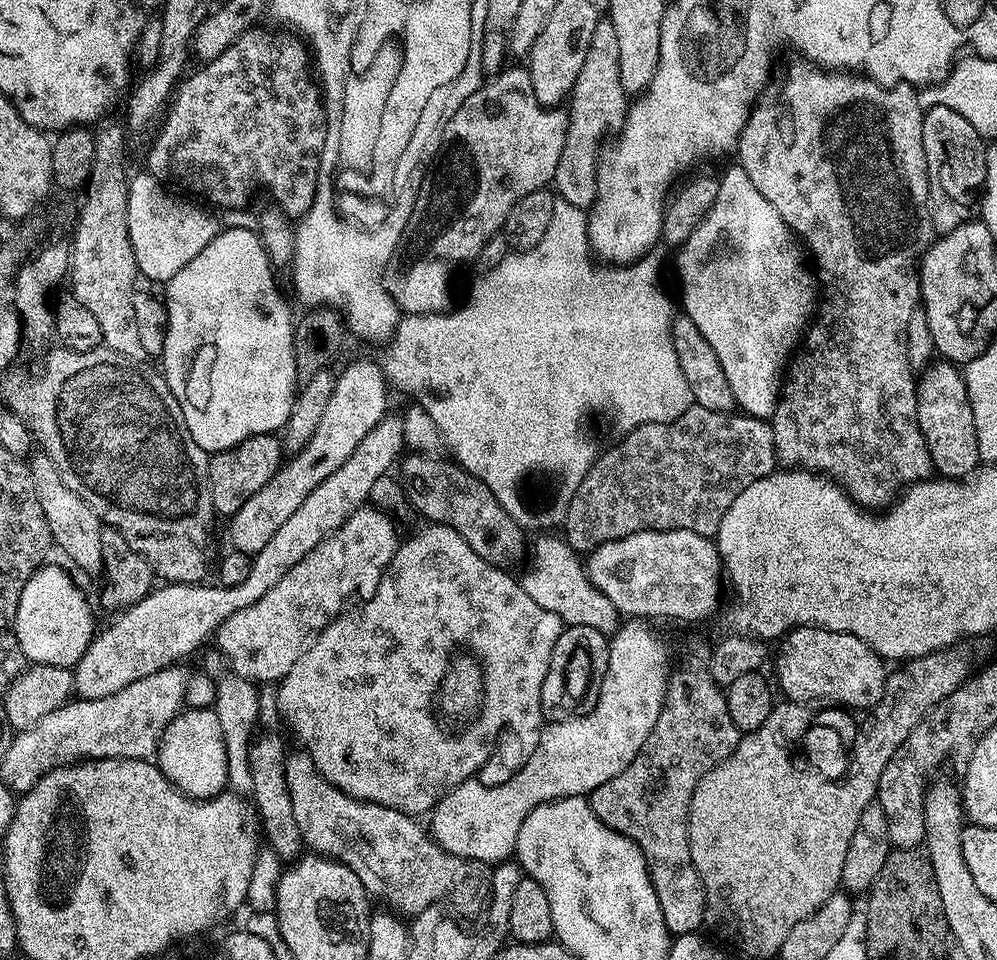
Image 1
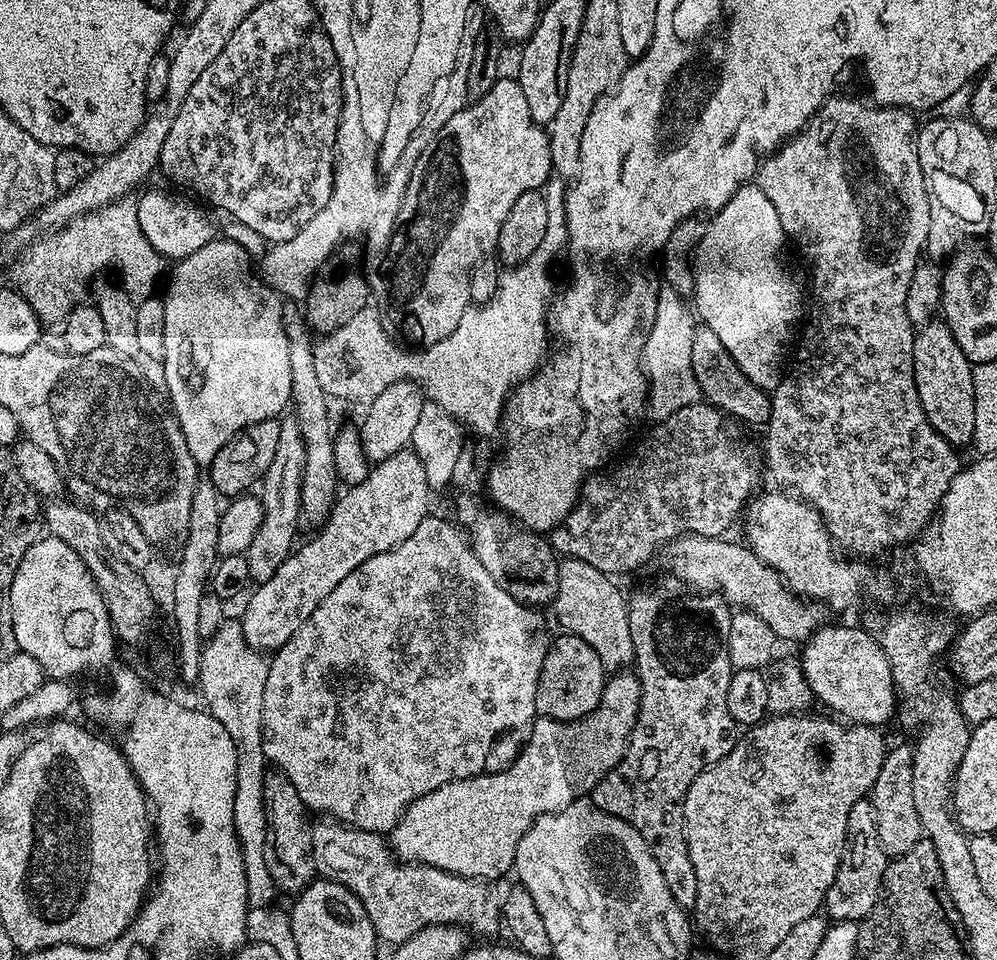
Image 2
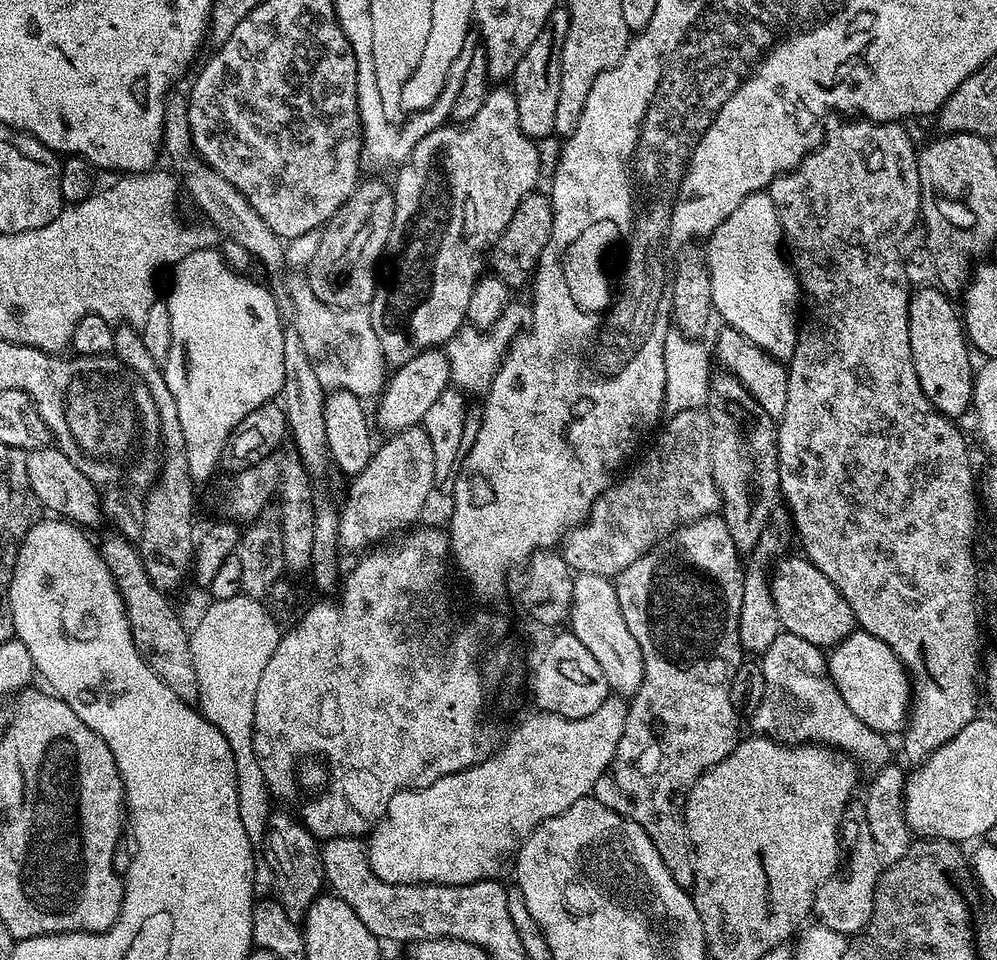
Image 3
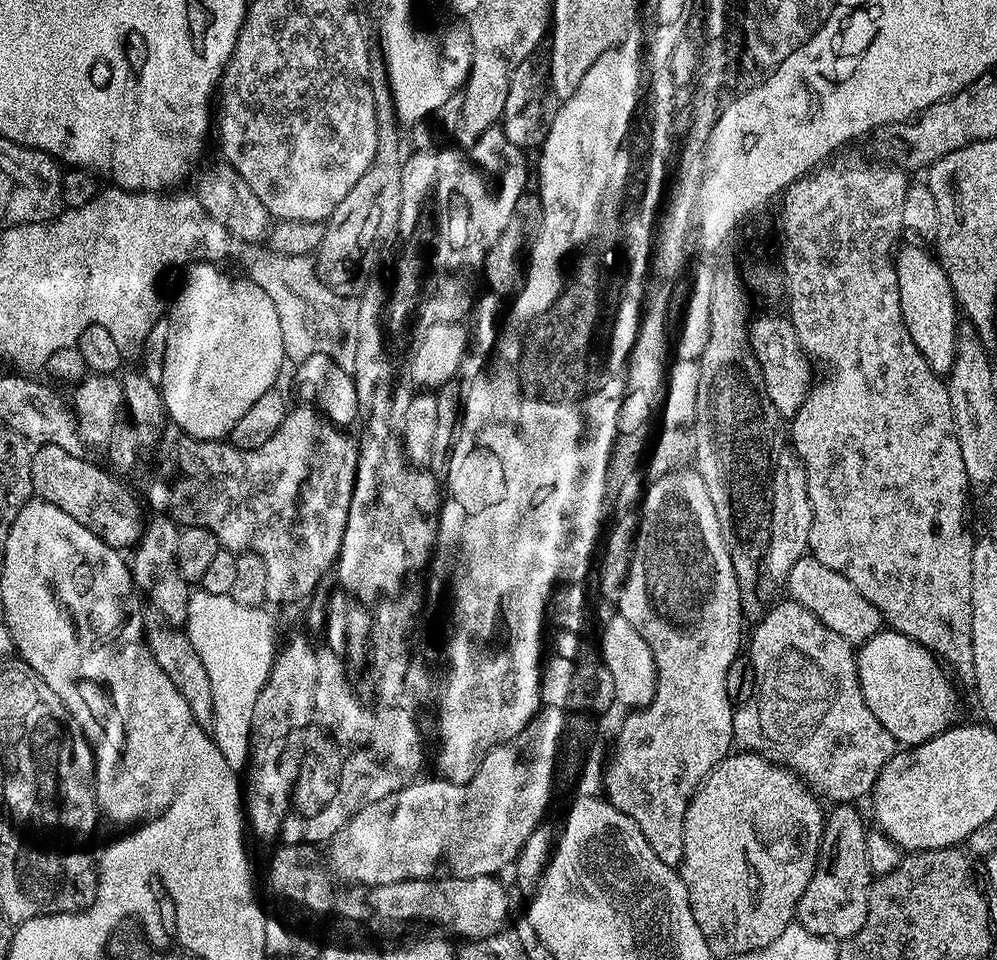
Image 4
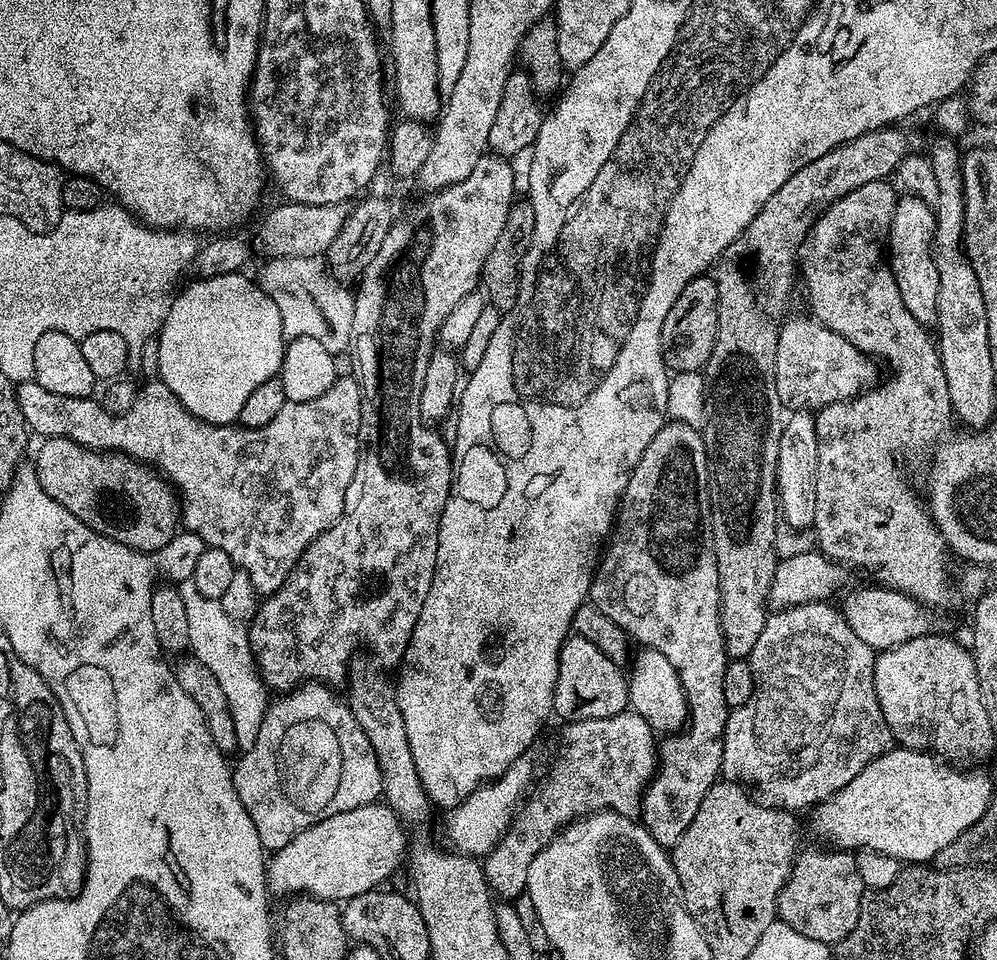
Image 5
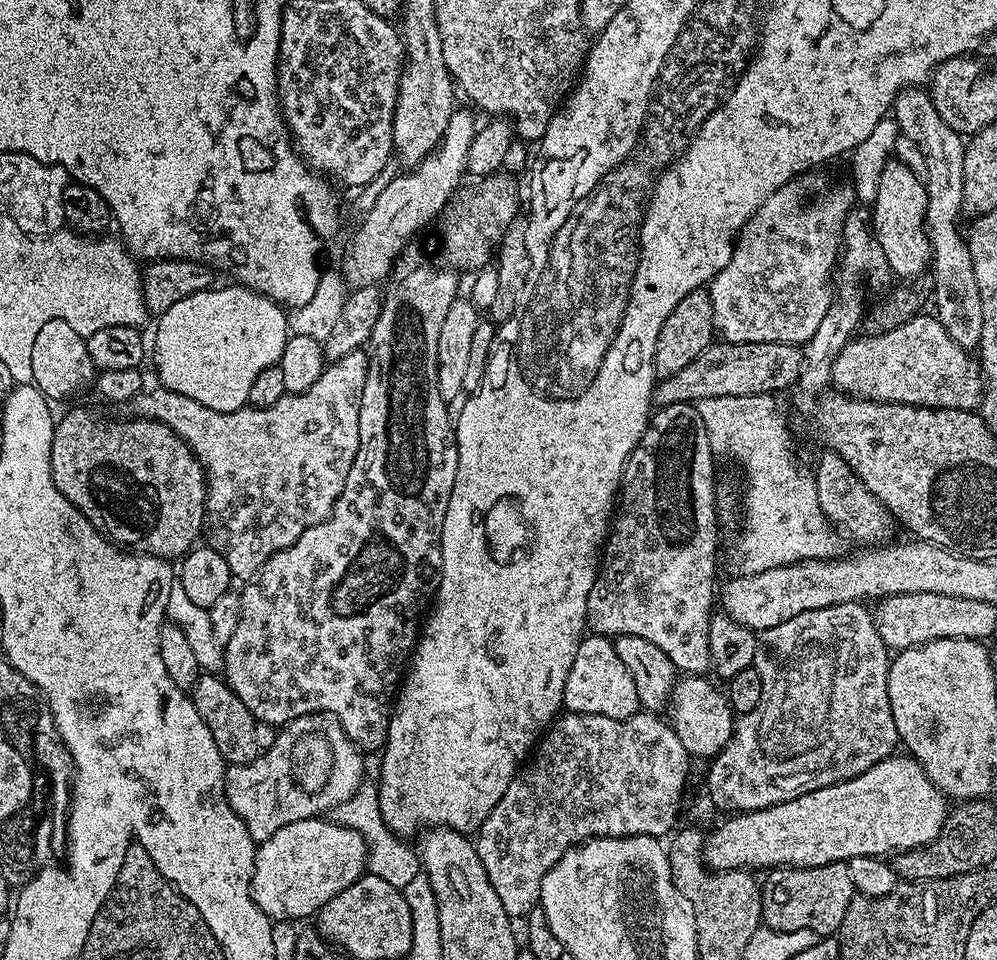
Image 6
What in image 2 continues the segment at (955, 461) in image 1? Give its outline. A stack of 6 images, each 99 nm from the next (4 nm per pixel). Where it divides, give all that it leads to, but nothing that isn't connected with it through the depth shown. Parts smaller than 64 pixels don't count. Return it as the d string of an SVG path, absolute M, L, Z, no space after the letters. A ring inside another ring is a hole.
M929 319L919 325L914 338L914 382L918 390L918 398L922 402L922 410L926 410L926 418L930 426L942 438L946 438L954 446L971 445L974 434L974 366L962 354L962 346L954 342L954 334L945 326L943 319Z

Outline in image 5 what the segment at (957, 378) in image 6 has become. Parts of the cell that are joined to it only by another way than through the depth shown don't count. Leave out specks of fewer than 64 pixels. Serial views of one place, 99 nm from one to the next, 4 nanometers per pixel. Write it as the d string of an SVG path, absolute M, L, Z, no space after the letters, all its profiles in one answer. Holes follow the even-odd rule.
M811 318L805 320L785 319L776 334L776 361L774 362L774 378L778 398L788 410L819 410L827 404L837 404L843 400L853 400L860 393L868 391L877 383L877 361L859 352L850 342L829 328L822 327Z

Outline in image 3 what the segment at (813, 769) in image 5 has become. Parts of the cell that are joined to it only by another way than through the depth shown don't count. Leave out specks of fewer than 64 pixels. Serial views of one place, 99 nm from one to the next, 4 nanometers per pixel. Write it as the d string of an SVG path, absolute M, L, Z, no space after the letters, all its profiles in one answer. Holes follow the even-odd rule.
M781 631L779 636L770 642L770 646L759 657L758 663L764 679L764 697L756 708L751 709L753 733L769 736L772 740L787 744L821 743L831 749L854 759L861 767L879 770L891 763L889 740L883 733L866 726L862 718L850 712L850 706L842 698L836 683L828 675L828 661L825 653L816 644L798 638L798 634Z

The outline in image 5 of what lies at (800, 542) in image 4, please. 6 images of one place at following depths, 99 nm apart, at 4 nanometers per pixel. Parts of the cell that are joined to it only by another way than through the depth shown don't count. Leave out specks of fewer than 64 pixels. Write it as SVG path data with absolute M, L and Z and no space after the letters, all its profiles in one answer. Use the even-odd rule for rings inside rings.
M796 410L785 419L782 438L778 442L776 463L776 499L778 512L792 528L812 528L814 522L814 490L818 470L818 434L816 417L811 411Z

